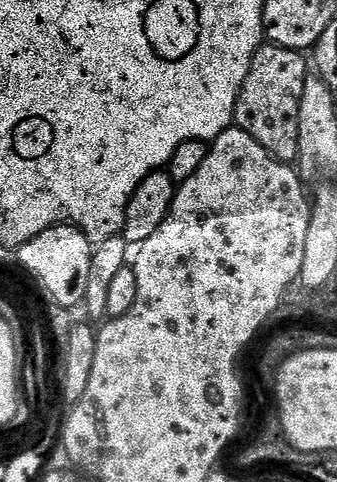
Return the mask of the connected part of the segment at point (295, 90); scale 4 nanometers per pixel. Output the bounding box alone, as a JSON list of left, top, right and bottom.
[232,42,308,164]

